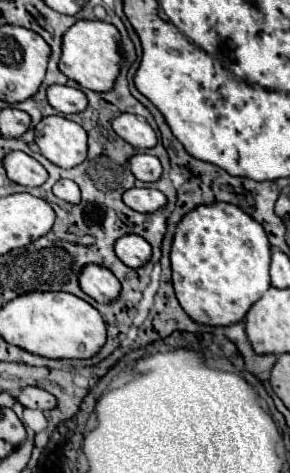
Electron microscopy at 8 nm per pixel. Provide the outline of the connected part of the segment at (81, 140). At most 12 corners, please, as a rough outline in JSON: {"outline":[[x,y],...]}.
{"outline":[[64,116],[42,118],[36,144],[60,168],[88,154],[86,130]]}

